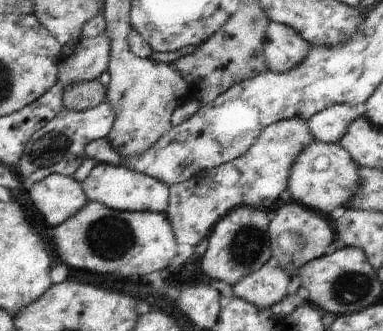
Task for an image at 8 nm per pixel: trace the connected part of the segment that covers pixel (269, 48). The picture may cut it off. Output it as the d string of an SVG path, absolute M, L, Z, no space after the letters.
M271 22L267 25L263 39L263 57L267 69L277 73L287 73L307 59L309 43L292 27Z

